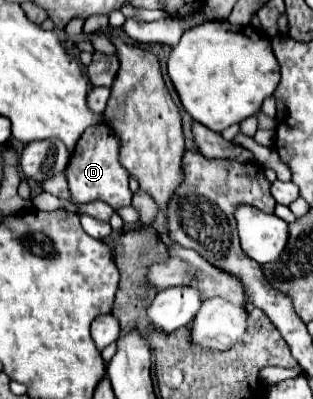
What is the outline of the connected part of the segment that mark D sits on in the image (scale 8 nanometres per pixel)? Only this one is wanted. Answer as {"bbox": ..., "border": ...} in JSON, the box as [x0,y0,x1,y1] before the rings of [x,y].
{"bbox":[65,123,133,209],"border":[[[107,123],[89,127],[81,135],[81,139],[69,159],[67,171],[65,171],[75,203],[89,203],[89,201],[101,199],[101,201],[109,203],[113,209],[131,205],[133,193],[129,189],[129,173],[119,163],[119,149],[121,149],[121,141]]]}

